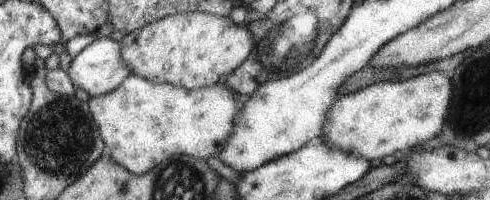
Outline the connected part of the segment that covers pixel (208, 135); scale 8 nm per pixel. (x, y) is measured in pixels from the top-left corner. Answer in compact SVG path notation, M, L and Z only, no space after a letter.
M129 74L112 92L89 97L87 103L98 134L108 148L110 160L124 170L138 175L174 154L203 160L216 156L220 148L224 148L224 140L228 140L228 136L232 134L232 120L242 106L243 99L228 86L224 86L222 81L207 87L186 90L172 84L154 84L138 75Z

